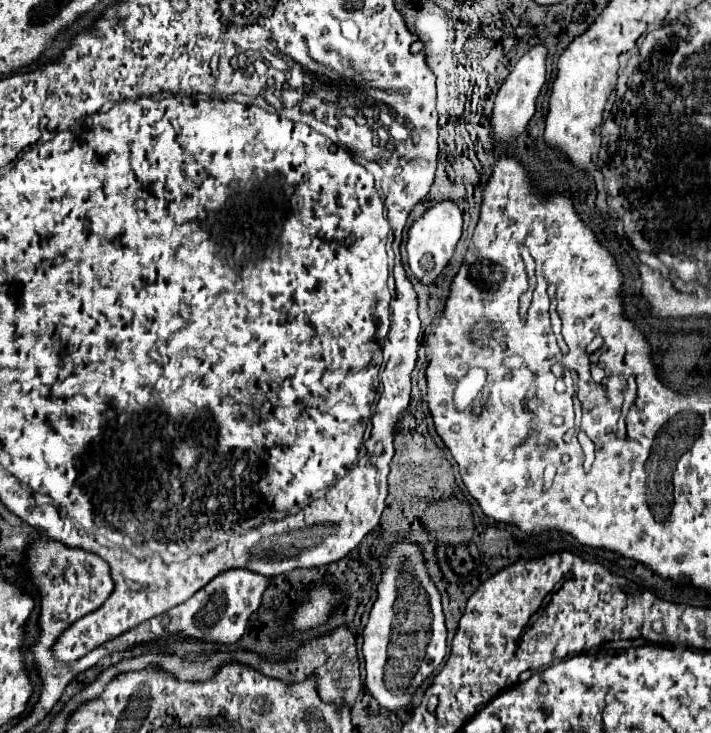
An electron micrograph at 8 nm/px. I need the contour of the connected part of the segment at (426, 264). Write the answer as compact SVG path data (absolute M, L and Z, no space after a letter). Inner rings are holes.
M442 200L436 202L432 208L428 208L408 230L408 264L414 276L422 284L432 284L438 274L444 270L448 260L454 254L454 248L460 240L460 230L462 230L462 212L452 200Z

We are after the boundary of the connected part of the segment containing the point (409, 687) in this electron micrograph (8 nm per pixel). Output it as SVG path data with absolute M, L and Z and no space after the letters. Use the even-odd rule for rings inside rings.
M400 542L394 544L388 552L388 558L384 562L384 576L378 584L378 600L374 602L374 608L370 612L368 624L362 632L364 644L362 644L362 656L364 656L364 668L366 668L366 688L372 694L372 698L380 704L380 708L388 712L400 712L406 710L412 704L414 692L420 688L420 684L442 664L446 656L446 626L444 626L444 614L440 606L440 592L432 584L426 562L420 554L418 544ZM398 546L404 546L406 552L398 552Z

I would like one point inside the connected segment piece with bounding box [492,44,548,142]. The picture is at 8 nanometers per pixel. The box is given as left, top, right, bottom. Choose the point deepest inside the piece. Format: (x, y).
(515, 104)

